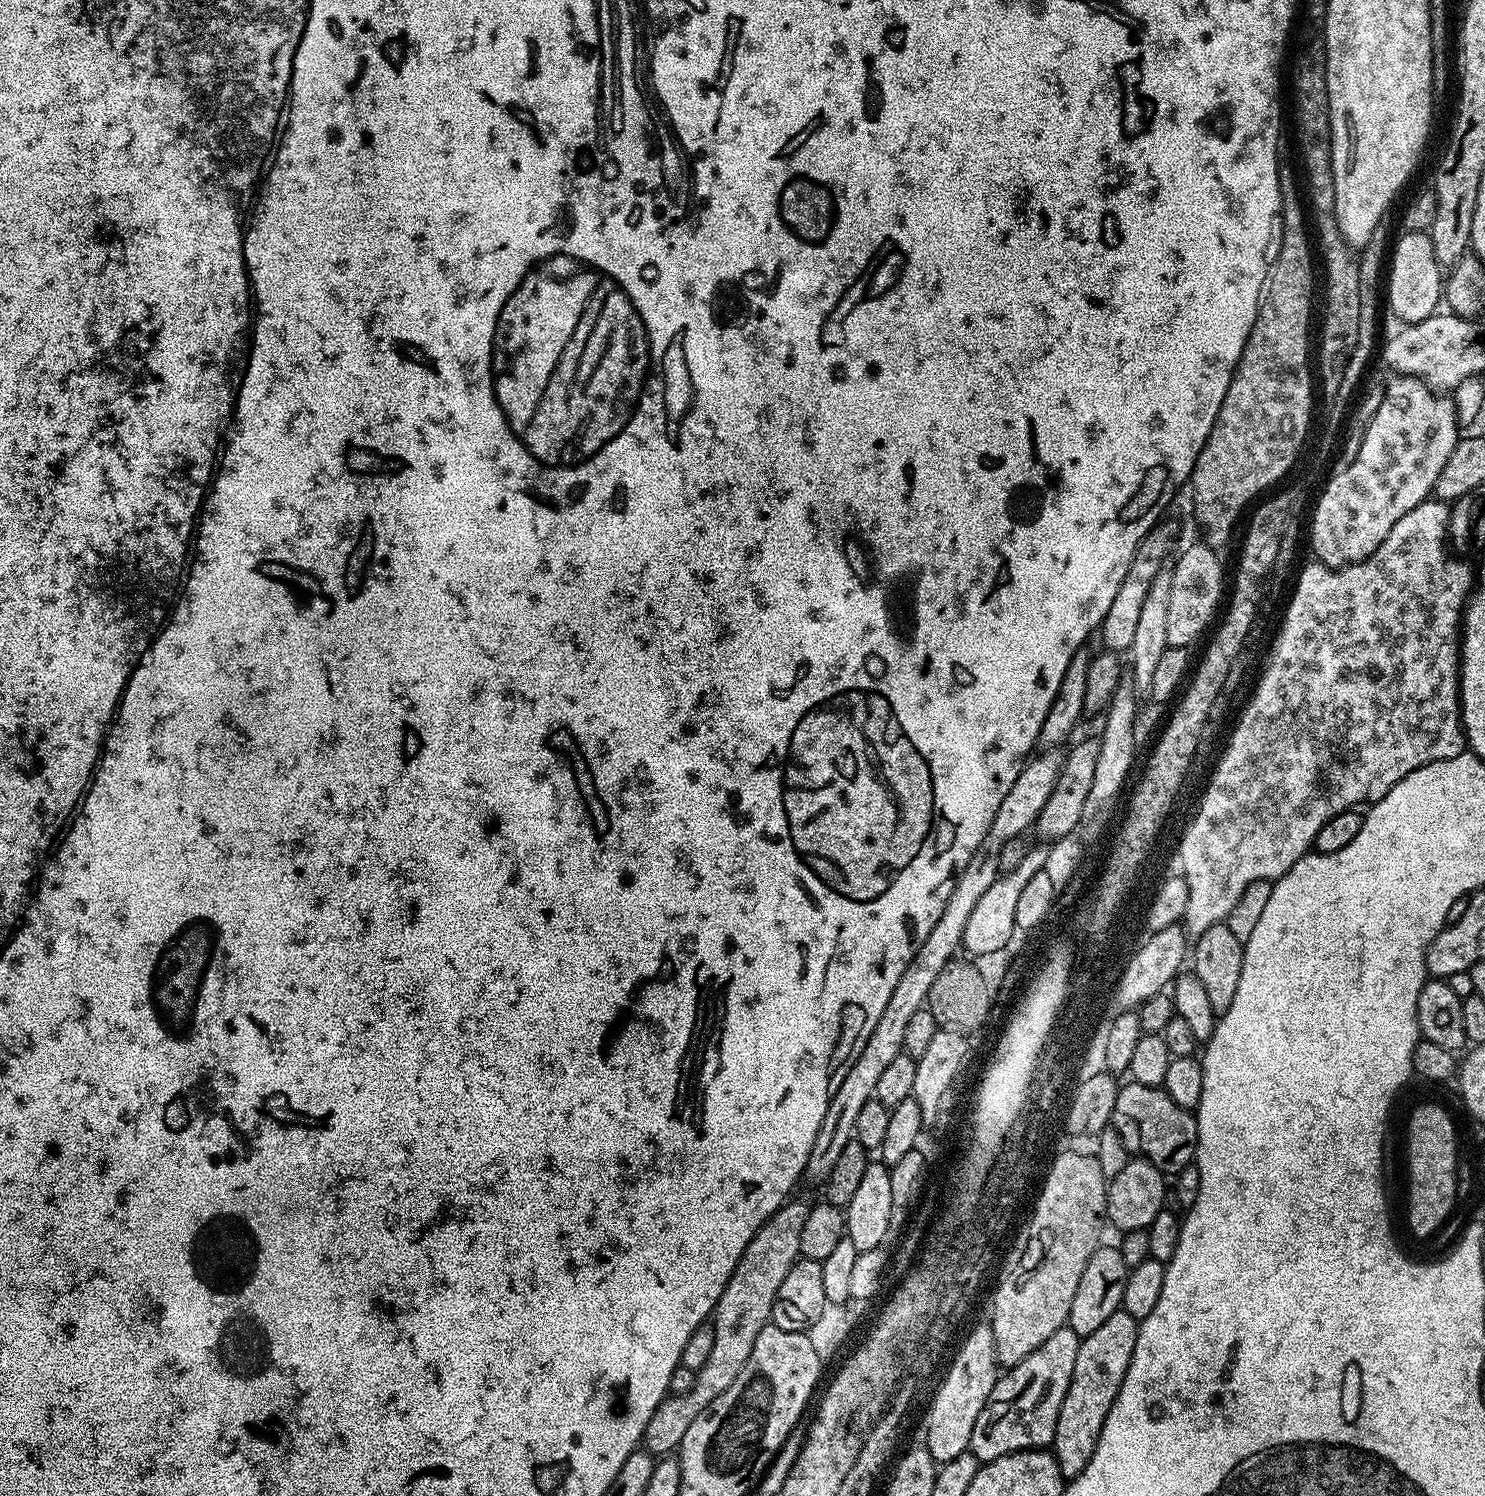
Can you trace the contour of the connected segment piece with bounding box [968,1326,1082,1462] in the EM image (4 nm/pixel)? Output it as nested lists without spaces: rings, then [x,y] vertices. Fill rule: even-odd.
[[[1070,1327],[1054,1330],[1034,1354],[997,1379],[990,1398],[986,1398],[986,1406],[982,1406],[982,1414],[978,1414],[978,1422],[974,1422],[974,1434],[970,1434],[968,1447],[976,1459],[987,1462],[1015,1452],[1044,1450],[1051,1445],[1058,1414],[1074,1374],[1074,1358],[1078,1358],[1081,1339]]]

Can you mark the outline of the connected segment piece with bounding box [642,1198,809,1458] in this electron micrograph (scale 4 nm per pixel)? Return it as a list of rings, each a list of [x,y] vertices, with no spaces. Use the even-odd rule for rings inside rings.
[[[789,1199],[756,1231],[754,1238],[750,1238],[712,1310],[710,1323],[714,1326],[714,1346],[710,1359],[706,1366],[697,1370],[694,1386],[690,1386],[686,1394],[669,1395],[654,1414],[650,1414],[650,1422],[646,1422],[642,1444],[653,1457],[664,1458],[675,1453],[686,1430],[690,1430],[690,1422],[694,1422],[694,1418],[698,1418],[698,1414],[702,1414],[702,1410],[706,1410],[706,1406],[710,1406],[710,1402],[714,1402],[714,1398],[718,1398],[718,1394],[726,1391],[734,1383],[734,1378],[742,1374],[742,1366],[746,1366],[746,1358],[750,1358],[750,1350],[754,1350],[754,1341],[772,1319],[778,1286],[782,1286],[786,1274],[790,1274],[796,1261],[801,1259],[800,1239],[808,1210],[807,1203]]]

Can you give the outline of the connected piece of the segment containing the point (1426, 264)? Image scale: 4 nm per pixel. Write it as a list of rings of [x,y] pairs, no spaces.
[[[1404,232],[1401,237],[1396,249],[1390,252],[1390,267],[1386,272],[1386,304],[1392,307],[1393,314],[1400,322],[1417,324],[1441,307],[1442,269],[1434,258],[1434,246],[1429,233]]]

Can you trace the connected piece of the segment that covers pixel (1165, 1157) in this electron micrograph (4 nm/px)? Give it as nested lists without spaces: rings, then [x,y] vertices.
[[[1135,1082],[1124,1084],[1117,1094],[1110,1124],[1118,1130],[1129,1153],[1143,1153],[1154,1166],[1158,1166],[1160,1172],[1175,1174],[1195,1161],[1198,1142],[1195,1115],[1189,1109],[1178,1106],[1163,1087],[1151,1088]]]

